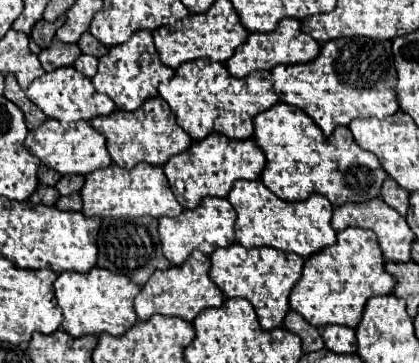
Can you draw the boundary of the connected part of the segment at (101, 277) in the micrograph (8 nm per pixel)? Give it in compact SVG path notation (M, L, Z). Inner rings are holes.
M95 266L87 274L61 272L55 280L55 296L63 310L61 328L75 338L85 334L99 336L101 332L121 336L137 322L137 314L133 310L133 300L137 294L139 286L135 282L125 276L117 276L105 268Z

